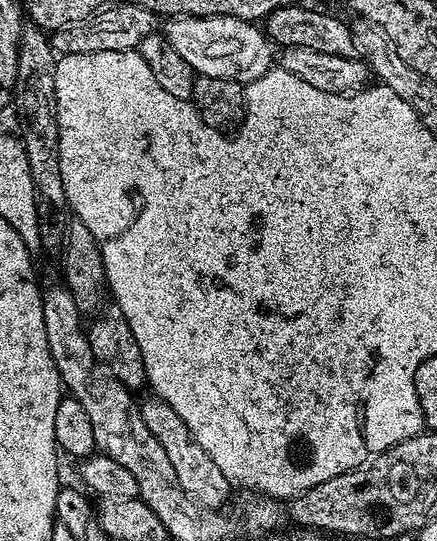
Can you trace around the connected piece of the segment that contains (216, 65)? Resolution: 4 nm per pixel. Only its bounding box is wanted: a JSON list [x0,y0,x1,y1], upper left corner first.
[163,16,275,84]

